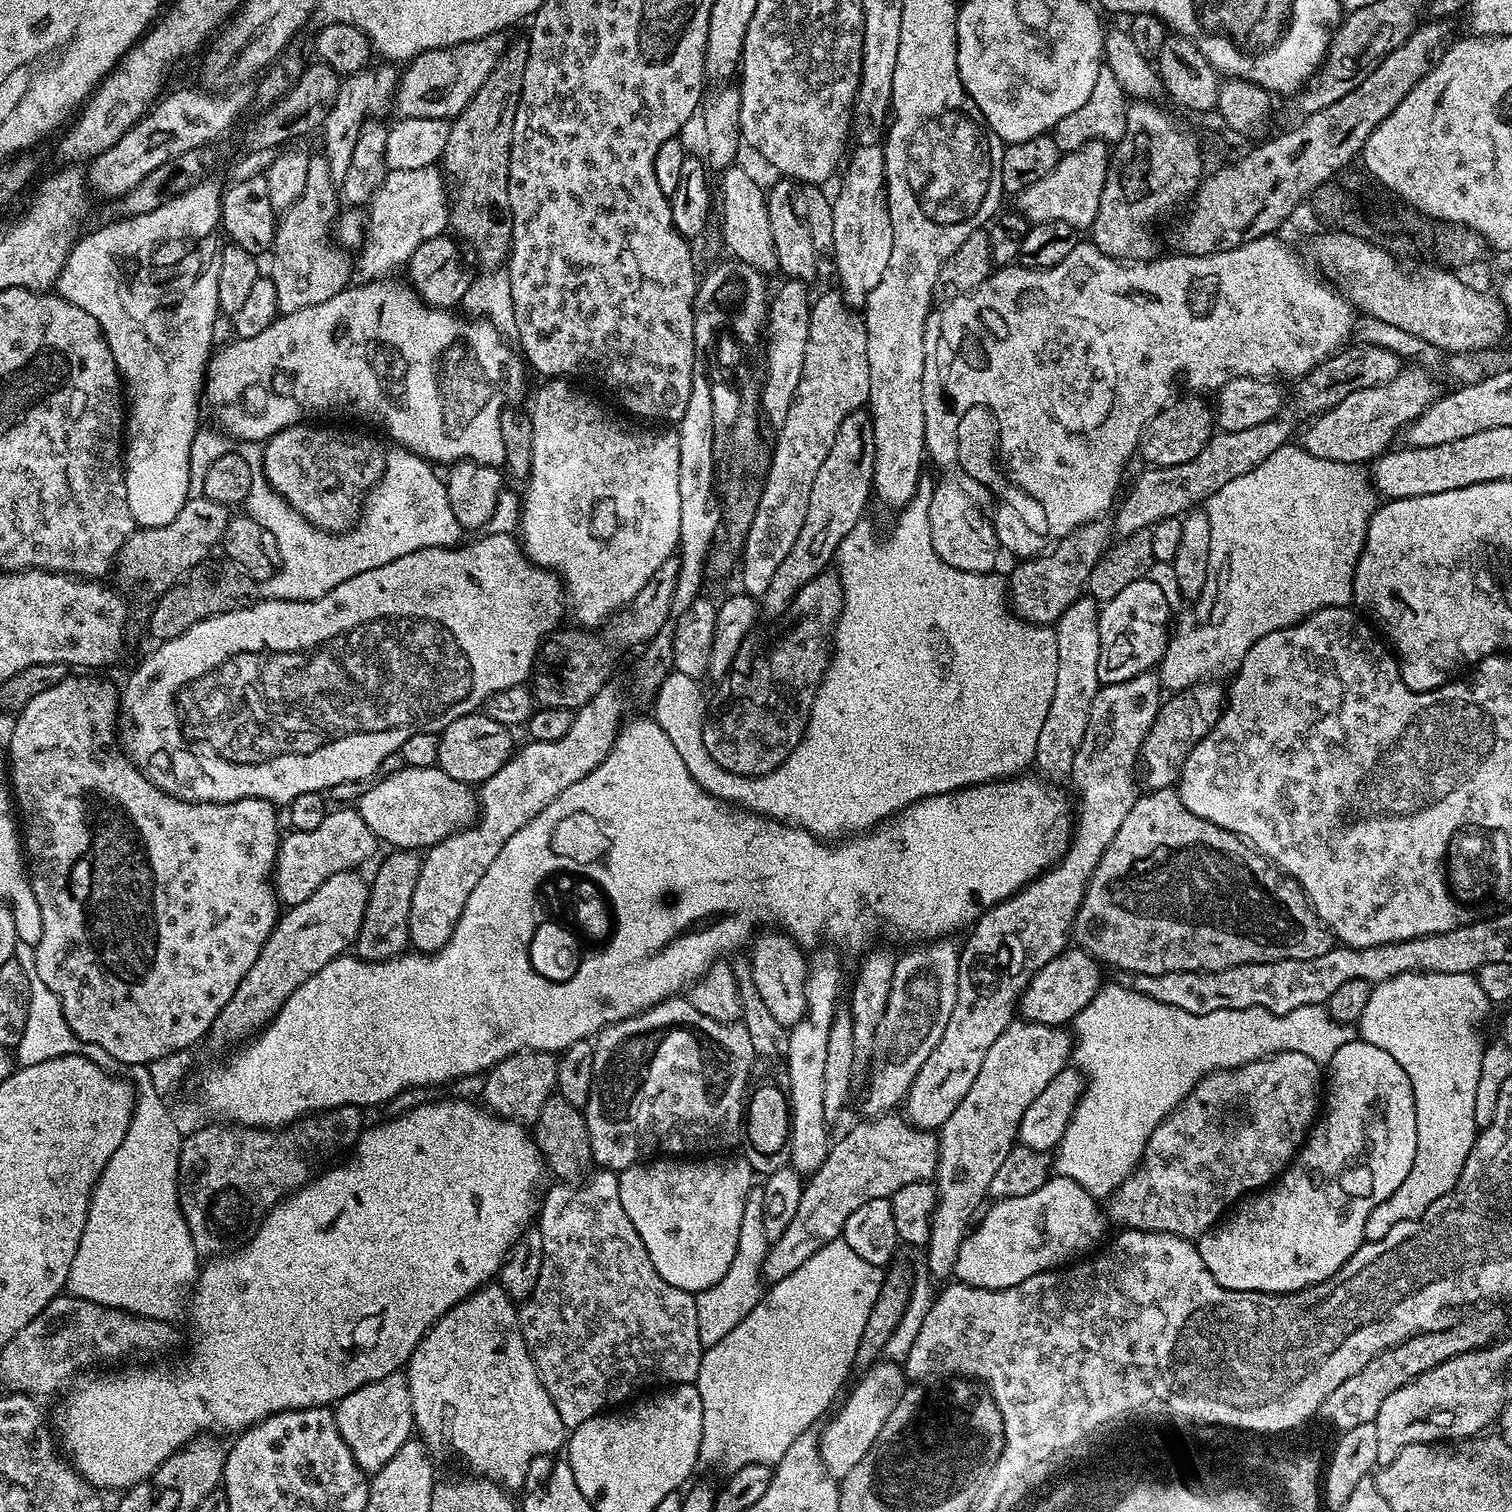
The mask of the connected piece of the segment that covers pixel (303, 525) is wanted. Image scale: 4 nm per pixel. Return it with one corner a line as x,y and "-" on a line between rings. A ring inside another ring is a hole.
389,447
384,458
382,478
365,496
359,520
348,531
339,534
323,532
321,528
315,528
269,486
263,475
253,475
250,494
242,505
243,511
269,537
272,535
272,540
276,543
276,552
280,555
279,567
265,580
259,581
259,595
265,600
317,600
330,590
334,590
334,586
342,586
346,578
354,578
354,574
374,570
378,566
386,566
386,562
394,562
394,558
414,554
414,550
450,548
459,545
462,540
460,537
462,529
458,518
454,518
454,510
450,510
445,481
441,477
440,480
436,477
435,470
437,471
429,461
417,452
410,451
409,448

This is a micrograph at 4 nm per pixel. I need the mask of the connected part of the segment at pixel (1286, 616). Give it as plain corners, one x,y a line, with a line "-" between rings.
1289,442
1270,454
1261,465
1255,466
1248,474
1234,478
1207,499
1206,511
1210,520
1210,556
1209,569
1206,570
1206,582
1202,586
1199,596
1191,601
1192,609
1182,613
1177,624
1175,621
1168,647
1165,648
1164,656
1158,665
1163,687
1169,693
1183,693
1185,690
1191,689
1193,685
1199,685
1201,682
1215,677
1212,675
1219,668
1226,667
1227,664
1239,665
1250,650
1250,646
1254,646
1254,642
1258,642
1258,638
1262,638
1274,630
1289,628
1291,624
1305,620
1310,614
1323,608
1338,608
1353,603
1352,582
1346,582
1346,586
1344,586
1344,552
1352,552
1352,548
1356,548
1357,554
1361,555
1368,532
1344,532
1344,467
1346,465
1346,462
1311,456
1305,448

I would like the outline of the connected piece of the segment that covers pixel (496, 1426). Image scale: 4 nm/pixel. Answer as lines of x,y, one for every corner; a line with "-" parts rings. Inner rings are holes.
499,1283
481,1286
441,1316
413,1350
406,1375
412,1399
412,1422
433,1457
440,1458
443,1452
453,1448
473,1468
469,1468
473,1473
502,1482
505,1489
512,1490
515,1484
523,1482
539,1456
548,1456
565,1447
564,1423
550,1394
546,1394
546,1386
542,1386
522,1338
517,1305

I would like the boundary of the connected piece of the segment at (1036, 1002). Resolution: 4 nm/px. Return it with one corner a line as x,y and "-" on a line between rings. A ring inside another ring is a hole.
1079,946
1069,947
1032,975
1020,994
1019,1015
1025,1020
1033,1020
1036,1024
1071,1025
1077,1014
1092,1001
1102,987
1099,967
1101,968
1101,965
1095,956
1088,955

